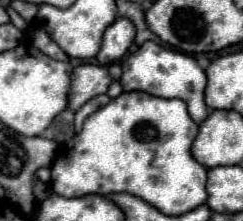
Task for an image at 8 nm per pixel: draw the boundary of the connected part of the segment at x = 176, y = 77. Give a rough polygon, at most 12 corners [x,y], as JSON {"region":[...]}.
{"region":[[144,42],[122,62],[124,92],[184,100],[198,124],[206,74],[192,56]]}

